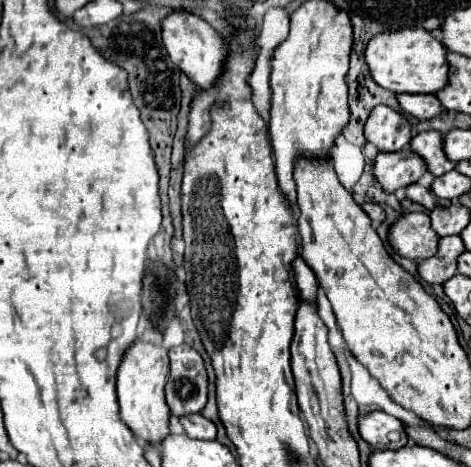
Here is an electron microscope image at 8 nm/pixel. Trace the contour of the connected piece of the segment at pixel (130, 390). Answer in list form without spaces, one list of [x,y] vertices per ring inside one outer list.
[[[147,329],[141,339],[137,339],[123,355],[121,367],[117,371],[117,395],[121,407],[121,421],[133,431],[137,439],[147,445],[159,445],[169,431],[171,411],[165,403],[165,381],[169,375],[169,357],[167,351],[161,347],[163,335],[157,329]]]

